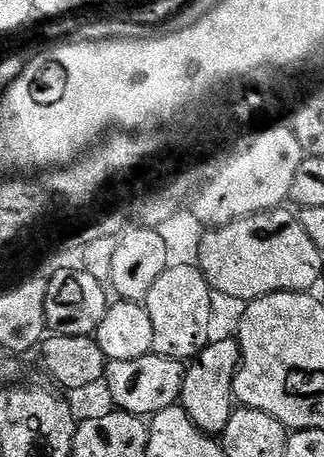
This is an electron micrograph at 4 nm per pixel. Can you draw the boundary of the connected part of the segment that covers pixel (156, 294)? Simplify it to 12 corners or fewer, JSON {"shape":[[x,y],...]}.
{"shape":[[197,266],[160,273],[144,306],[153,354],[193,361],[214,299]]}

